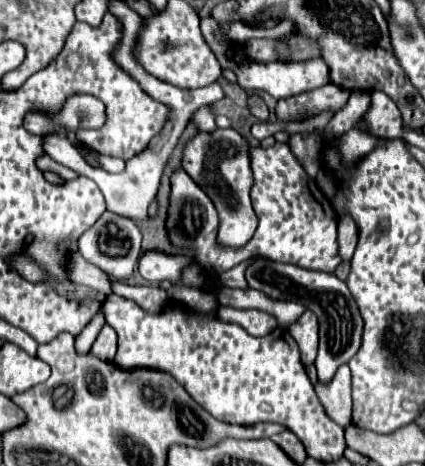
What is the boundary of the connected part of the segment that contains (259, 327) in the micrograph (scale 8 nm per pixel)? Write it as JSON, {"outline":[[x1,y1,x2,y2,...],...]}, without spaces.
{"outline":[[232,307,232,322,239,324,253,336,265,336,277,328,277,320,257,309,236,309]]}

